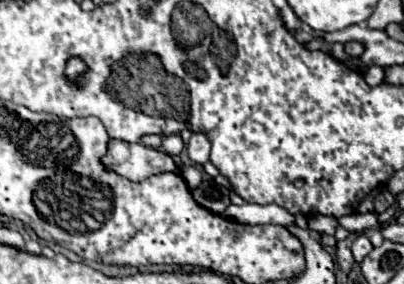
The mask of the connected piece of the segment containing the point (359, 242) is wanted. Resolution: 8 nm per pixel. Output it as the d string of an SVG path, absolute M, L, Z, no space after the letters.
M359 234L357 240L353 242L353 248L351 250L353 250L355 262L363 262L363 258L373 250L373 246L371 246L371 242L369 242L369 238L365 234Z

